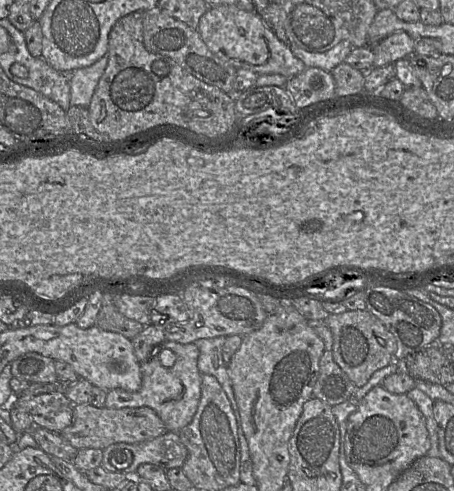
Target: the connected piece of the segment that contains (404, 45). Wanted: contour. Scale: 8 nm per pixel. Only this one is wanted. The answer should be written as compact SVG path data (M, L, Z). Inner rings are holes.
M396 32L369 46L374 53L373 67L381 67L414 54L415 40L405 32Z

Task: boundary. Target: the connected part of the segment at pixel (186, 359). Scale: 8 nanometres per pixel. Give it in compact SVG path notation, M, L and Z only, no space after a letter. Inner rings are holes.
M165 340L141 366L142 385L136 392L120 388L107 392L107 408L150 407L164 422L167 431L179 432L193 419L201 397L202 374L198 369L199 348L195 343Z

